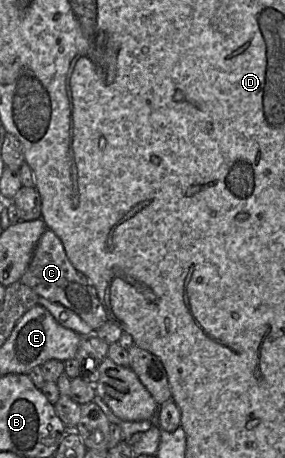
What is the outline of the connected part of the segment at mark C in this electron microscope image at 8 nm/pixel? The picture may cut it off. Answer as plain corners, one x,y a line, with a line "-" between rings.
48,228
41,235
31,262
19,281
30,287
40,297
59,303
72,310
94,332
108,321
106,311
98,298
96,288
83,273
75,269
66,255
61,239

